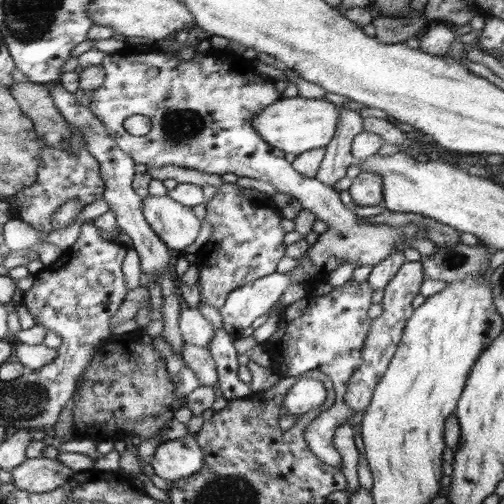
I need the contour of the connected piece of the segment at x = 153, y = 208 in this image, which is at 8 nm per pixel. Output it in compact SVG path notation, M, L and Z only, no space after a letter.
M149 195L143 202L145 219L173 253L183 254L186 248L194 244L200 232L201 220L190 207L167 195Z

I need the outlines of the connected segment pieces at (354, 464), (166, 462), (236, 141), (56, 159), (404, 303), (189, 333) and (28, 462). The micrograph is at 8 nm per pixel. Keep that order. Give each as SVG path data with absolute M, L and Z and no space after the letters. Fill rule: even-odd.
M345 423L338 426L334 431L334 447L338 450L342 458L341 470L344 476L347 477L348 488L346 490L348 496L355 493L360 485L358 483L358 457L359 452L354 442L354 432L352 425Z
M188 433L178 440L159 444L149 464L155 474L170 483L199 472L205 464L204 455L198 438Z
M166 51L150 52L150 54L130 54L130 56L120 56L120 54L110 53L104 56L101 65L105 70L104 82L100 88L94 90L91 96L89 110L102 121L107 134L116 142L118 148L126 152L135 164L144 164L148 168L164 168L164 166L182 166L182 168L192 168L216 174L218 176L232 173L242 178L251 178L266 182L272 185L277 192L291 195L300 202L304 209L312 211L317 219L323 220L329 229L320 234L318 241L312 244L307 252L300 259L300 264L292 268L290 272L278 273L260 278L245 284L230 292L226 302L219 308L222 315L223 329L233 336L234 339L242 337L242 330L252 326L252 322L266 314L272 307L278 304L283 292L290 285L305 285L310 281L312 286L316 281L324 282L329 274L336 270L342 262L350 262L354 266L361 267L369 265L371 268L378 266L382 260L386 260L390 254L396 254L397 246L408 238L424 238L425 230L417 224L403 224L402 226L388 226L387 224L372 224L363 218L358 217L353 211L353 207L342 204L339 193L335 188L323 184L316 178L308 178L300 175L294 170L292 164L285 160L285 153L275 149L267 141L263 140L260 132L256 132L252 126L252 119L256 114L262 113L271 104L282 99L280 92L276 90L274 84L266 82L262 74L253 71L236 72L236 70L218 70L218 62L210 54L195 52L166 53ZM135 114L141 114L150 119L152 130L144 137L134 137L129 134L123 126L124 121ZM306 273L314 275L314 278L306 278Z
M44 145L40 149L40 166L36 183L33 183L32 187L24 188L13 198L9 198L9 202L11 209L16 212L16 218L24 220L41 233L50 233L53 230L51 218L54 211L64 202L80 200L84 208L102 199L104 188L106 185L102 178L102 171L99 169L99 162L92 154L85 149L80 152L66 152L63 149Z
M406 260L405 264L394 275L394 278L384 287L384 297L381 302L382 314L372 321L372 327L369 328L368 342L363 347L363 364L351 376L347 386L347 395L344 396L344 404L350 405L355 413L365 412L371 405L376 386L378 386L380 379L386 374L386 370L395 356L396 349L402 342L407 320L415 312L415 309L412 307L412 300L418 296L423 280L426 279L423 271L424 265L422 265L422 262Z
M183 304L180 307L178 324L184 342L209 348L215 328L198 309Z
M27 458L12 470L12 483L26 492L52 492L74 478L75 473L57 458Z

